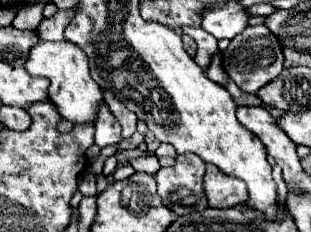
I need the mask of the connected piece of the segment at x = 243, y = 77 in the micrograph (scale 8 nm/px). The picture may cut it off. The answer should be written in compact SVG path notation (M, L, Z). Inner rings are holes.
M254 25L242 31L238 37L234 37L230 47L222 51L222 61L224 61L224 69L230 75L230 79L246 93L258 93L262 85L270 83L284 71L282 45L278 37L272 35L272 31L266 25Z

